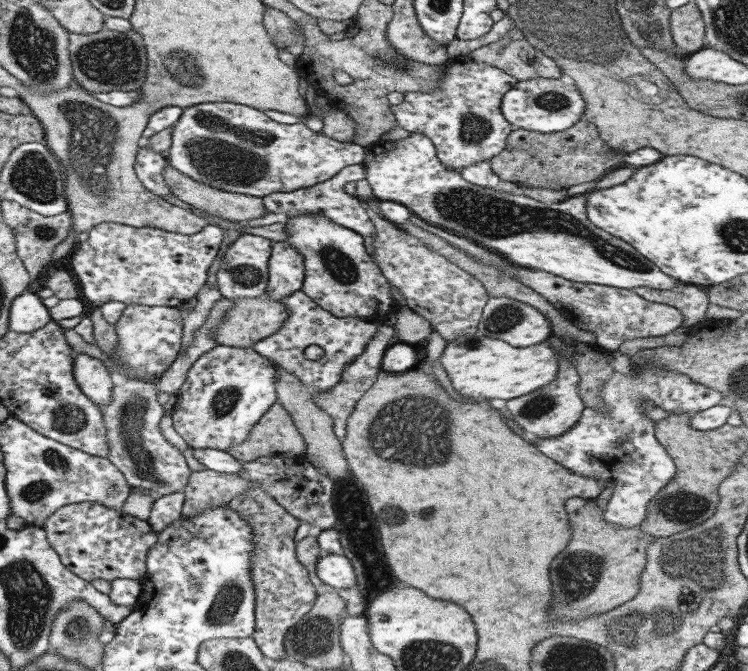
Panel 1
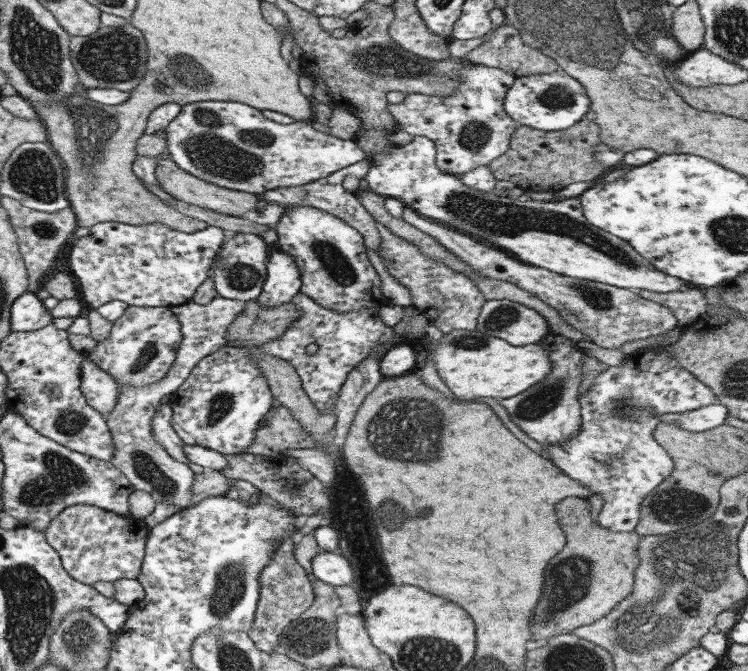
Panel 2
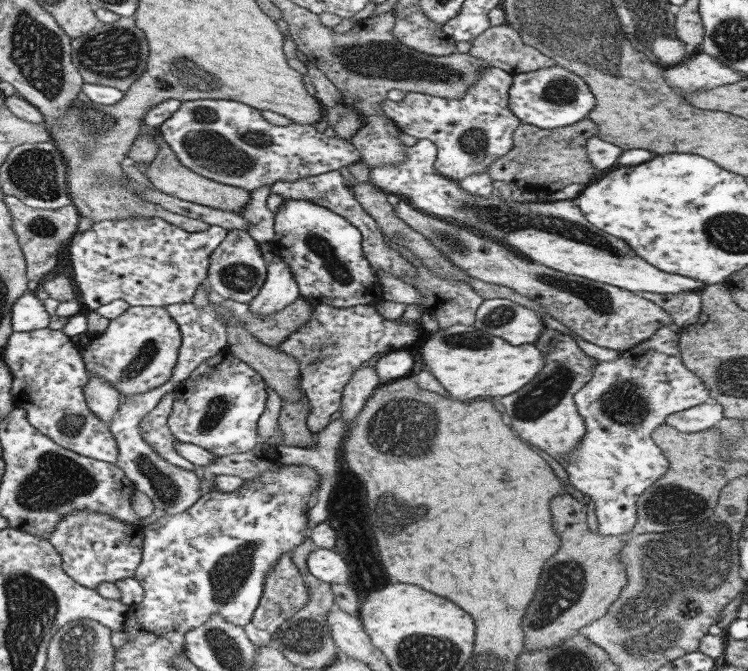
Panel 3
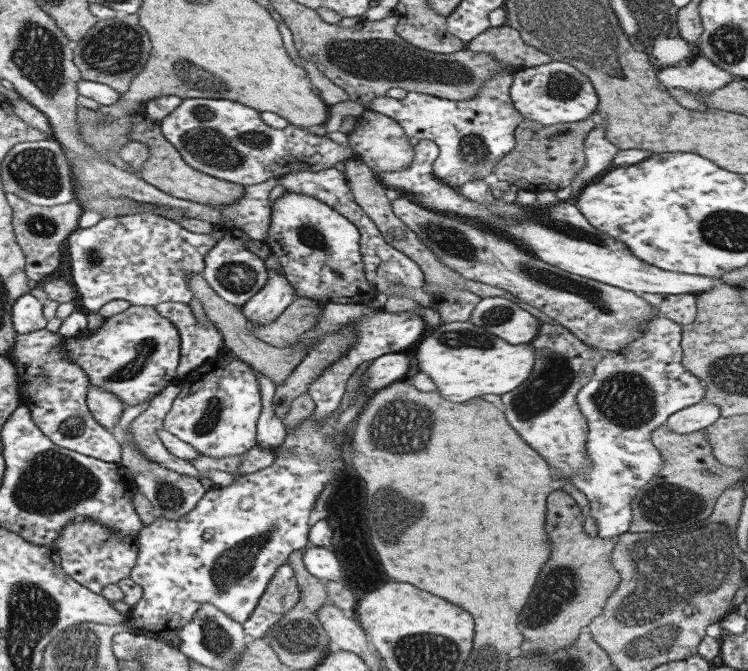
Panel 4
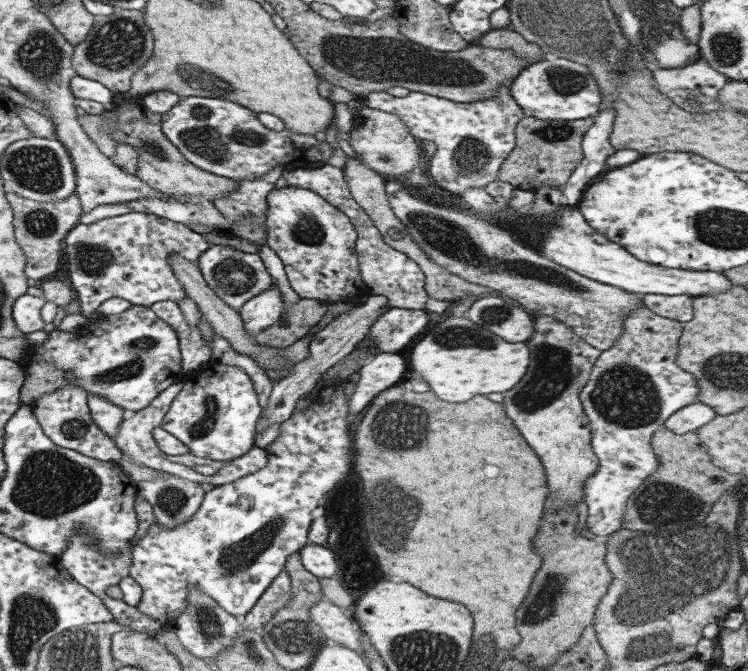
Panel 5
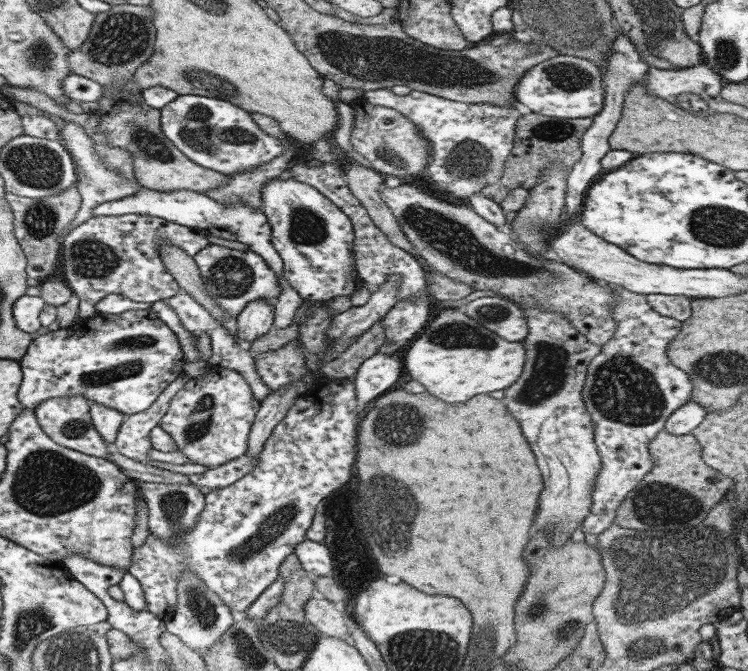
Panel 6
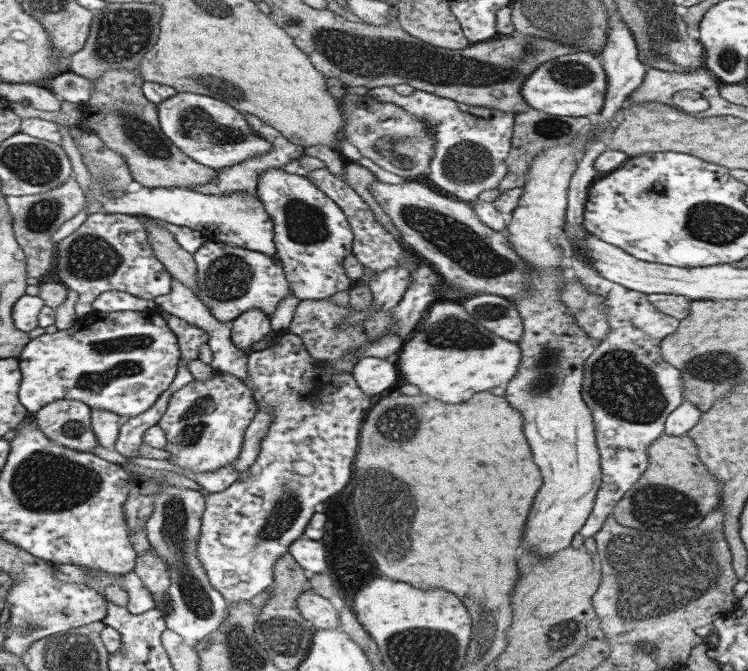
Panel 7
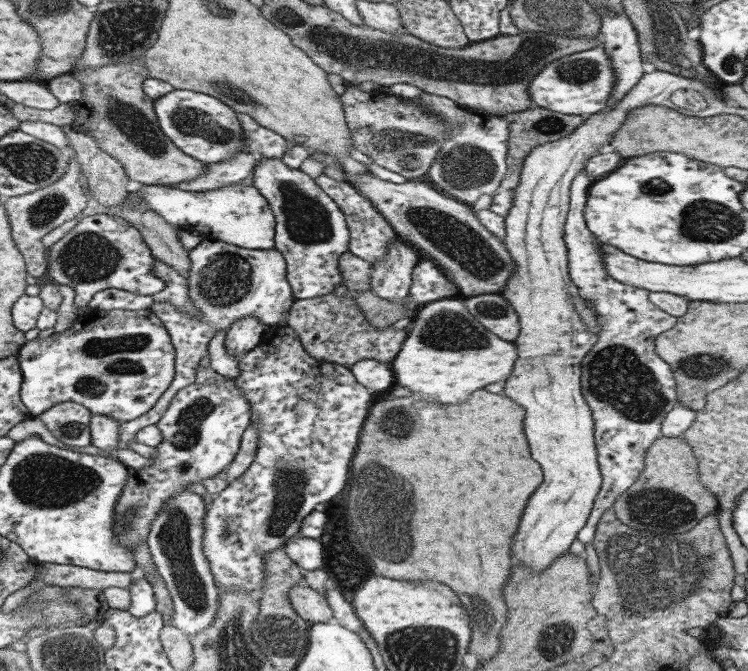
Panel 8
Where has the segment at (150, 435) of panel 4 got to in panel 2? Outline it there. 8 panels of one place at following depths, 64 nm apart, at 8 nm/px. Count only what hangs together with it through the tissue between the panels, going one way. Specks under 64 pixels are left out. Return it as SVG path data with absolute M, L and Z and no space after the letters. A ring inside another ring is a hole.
M171 402L162 404L162 408L158 408L158 412L156 412L156 416L152 418L152 424L150 424L152 425L152 435L168 451L168 455L184 464L188 464L189 460L186 458L184 449L182 449L184 441L180 439L178 433L172 428L172 423L170 423L172 414Z

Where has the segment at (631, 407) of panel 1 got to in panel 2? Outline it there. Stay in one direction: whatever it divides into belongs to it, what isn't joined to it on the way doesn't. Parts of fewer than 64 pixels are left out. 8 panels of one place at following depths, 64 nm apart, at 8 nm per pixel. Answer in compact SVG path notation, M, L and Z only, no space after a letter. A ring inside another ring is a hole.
M654 346L641 351L635 356L627 356L619 366L607 366L606 370L596 375L594 385L588 393L578 396L582 427L580 431L570 437L564 444L546 445L546 452L550 454L552 462L558 465L568 476L580 481L582 485L590 487L592 494L602 496L604 502L598 515L598 523L611 532L635 531L639 524L642 500L658 488L658 485L674 470L672 457L662 448L654 438L654 429L658 426L658 415L664 413L682 413L718 403L718 397L708 387L699 382L686 368L680 368L678 362L670 356L668 346Z

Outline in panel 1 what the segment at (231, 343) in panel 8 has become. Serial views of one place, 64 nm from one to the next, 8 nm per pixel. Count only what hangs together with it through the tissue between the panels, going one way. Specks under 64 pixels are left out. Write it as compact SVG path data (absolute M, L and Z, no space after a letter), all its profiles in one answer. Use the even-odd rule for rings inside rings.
M288 241L274 243L269 259L268 289L264 296L282 302L284 297L303 288L304 256Z

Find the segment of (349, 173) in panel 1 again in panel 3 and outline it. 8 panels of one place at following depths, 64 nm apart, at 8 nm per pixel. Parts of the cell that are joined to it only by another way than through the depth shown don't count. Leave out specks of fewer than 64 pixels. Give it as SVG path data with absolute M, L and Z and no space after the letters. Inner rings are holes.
M338 170L332 172L326 172L326 174L318 174L318 176L308 176L308 178L302 178L302 180L296 180L296 182L277 182L270 187L270 196L276 194L283 200L308 200L308 202L316 202L320 206L332 210L336 214L343 216L350 224L359 228L359 231L363 235L362 249L366 259L370 262L370 267L376 272L378 269L394 275L396 278L404 278L409 276L417 276L415 274L415 268L413 268L405 259L402 259L398 252L390 249L385 244L385 238L383 237L376 221L362 208L362 205L356 200L353 191L344 184L342 174Z

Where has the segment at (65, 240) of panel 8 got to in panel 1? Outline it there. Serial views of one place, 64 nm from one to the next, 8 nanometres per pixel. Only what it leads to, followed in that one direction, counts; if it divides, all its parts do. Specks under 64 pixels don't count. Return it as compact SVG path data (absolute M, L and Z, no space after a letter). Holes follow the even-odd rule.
M102 223L93 226L89 238L77 243L72 253L72 270L80 289L80 297L100 307L108 301L123 305L142 304L146 306L168 306L180 308L184 301L196 297L207 282L207 272L216 260L219 247L222 246L224 233L216 225L206 225L196 234L166 232L162 228L134 228L126 224Z

